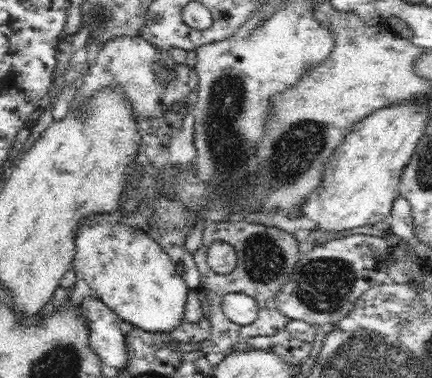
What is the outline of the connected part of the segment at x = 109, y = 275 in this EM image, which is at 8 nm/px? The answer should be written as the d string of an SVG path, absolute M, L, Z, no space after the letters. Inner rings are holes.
M122 211L98 213L89 216L76 233L76 252L72 260L74 269L81 273L91 293L112 309L123 321L148 332L170 332L184 320L185 304L190 287L177 271L169 254L155 236L141 229L129 227L121 221Z

